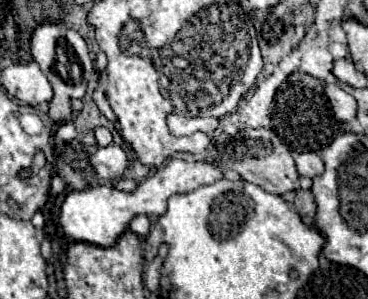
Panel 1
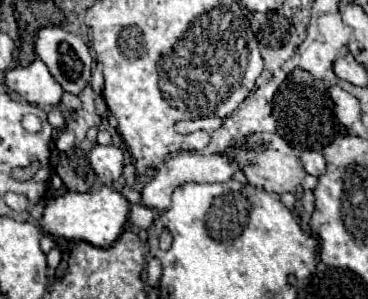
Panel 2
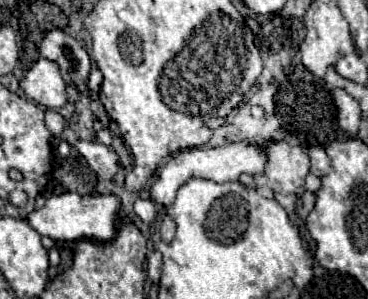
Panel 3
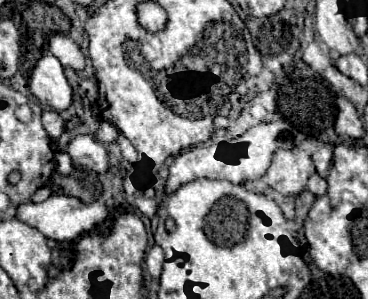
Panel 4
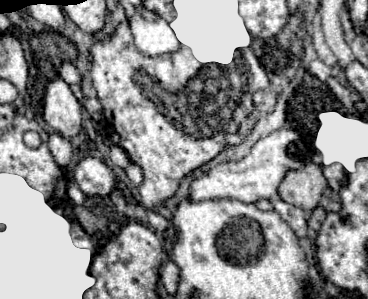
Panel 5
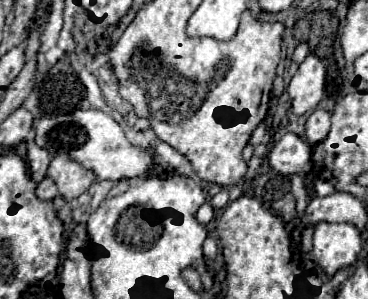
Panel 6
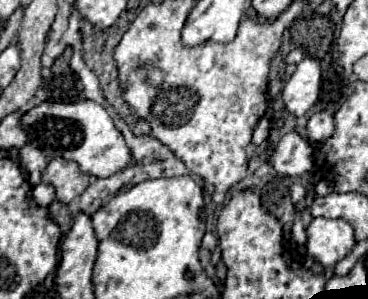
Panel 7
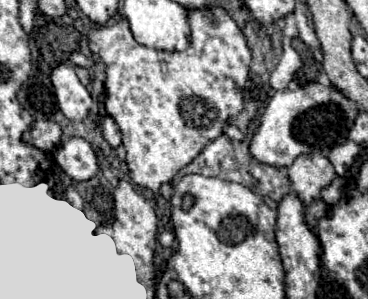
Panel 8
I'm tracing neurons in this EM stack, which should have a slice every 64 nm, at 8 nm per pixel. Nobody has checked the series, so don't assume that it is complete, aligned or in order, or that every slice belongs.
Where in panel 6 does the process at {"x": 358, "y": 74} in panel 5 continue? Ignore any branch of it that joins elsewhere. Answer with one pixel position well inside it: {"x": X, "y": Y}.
{"x": 10, "y": 64}

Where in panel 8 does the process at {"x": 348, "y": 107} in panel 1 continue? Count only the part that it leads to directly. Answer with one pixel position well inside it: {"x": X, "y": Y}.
{"x": 366, "y": 132}

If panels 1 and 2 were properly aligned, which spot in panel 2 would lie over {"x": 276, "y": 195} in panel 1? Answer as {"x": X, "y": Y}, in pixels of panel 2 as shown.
{"x": 276, "y": 195}

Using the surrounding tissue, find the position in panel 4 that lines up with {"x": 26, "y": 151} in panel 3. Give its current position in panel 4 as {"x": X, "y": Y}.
{"x": 26, "y": 151}

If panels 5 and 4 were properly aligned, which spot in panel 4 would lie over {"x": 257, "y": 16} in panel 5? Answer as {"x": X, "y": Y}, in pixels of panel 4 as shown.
{"x": 254, "y": 0}

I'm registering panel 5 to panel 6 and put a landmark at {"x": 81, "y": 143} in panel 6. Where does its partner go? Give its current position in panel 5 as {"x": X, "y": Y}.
{"x": 295, "y": 157}

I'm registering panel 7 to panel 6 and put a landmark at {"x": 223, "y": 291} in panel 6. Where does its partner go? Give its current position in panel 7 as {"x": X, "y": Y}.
{"x": 223, "y": 291}

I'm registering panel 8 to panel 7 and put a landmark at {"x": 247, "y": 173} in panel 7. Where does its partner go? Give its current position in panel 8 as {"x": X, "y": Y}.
{"x": 125, "y": 174}

